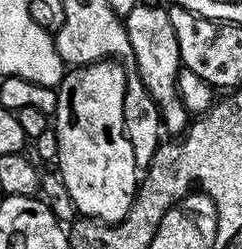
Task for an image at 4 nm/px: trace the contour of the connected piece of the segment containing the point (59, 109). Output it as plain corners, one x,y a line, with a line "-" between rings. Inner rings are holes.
99,60
97,63
72,67
66,71
56,89
53,129
58,144
55,161
57,173
73,199
76,211
85,218
100,223
118,225
130,212
139,185
139,169
133,146
124,134
124,94
127,85
126,67
118,61

